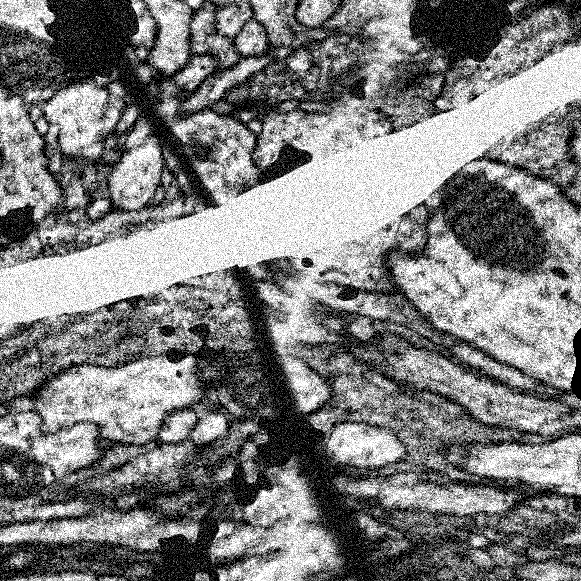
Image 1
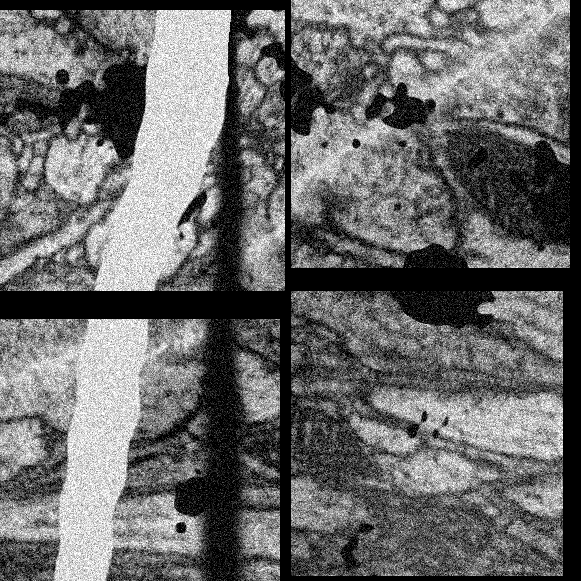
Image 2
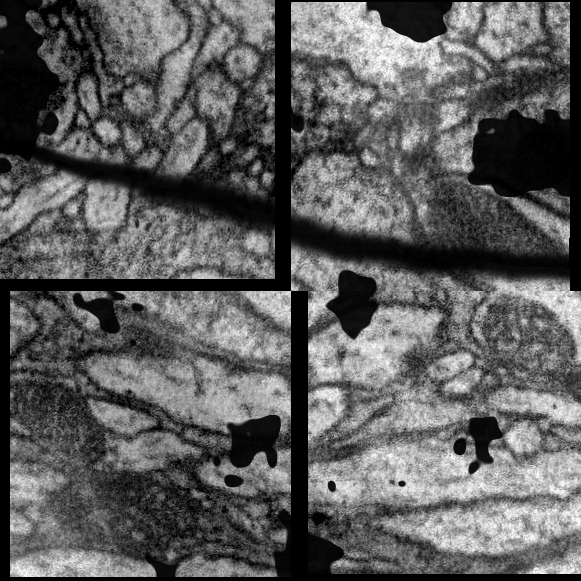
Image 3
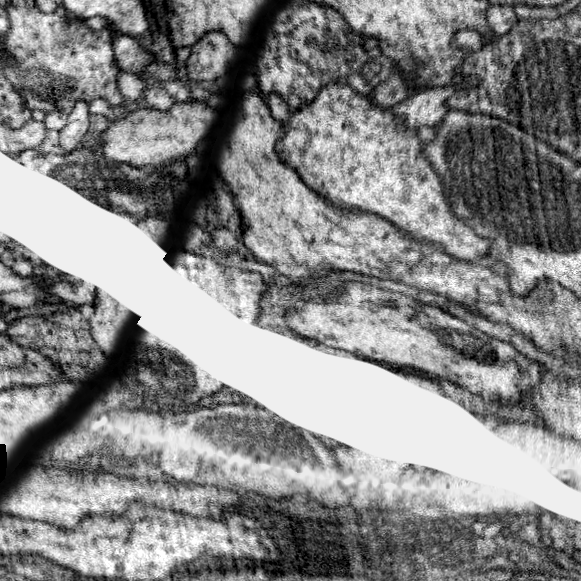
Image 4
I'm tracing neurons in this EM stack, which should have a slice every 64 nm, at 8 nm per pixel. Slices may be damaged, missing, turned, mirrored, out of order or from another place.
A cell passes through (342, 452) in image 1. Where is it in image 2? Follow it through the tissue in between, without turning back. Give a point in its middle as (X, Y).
(390, 439)

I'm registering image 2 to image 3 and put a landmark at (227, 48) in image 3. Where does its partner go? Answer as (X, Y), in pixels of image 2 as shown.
(253, 60)

